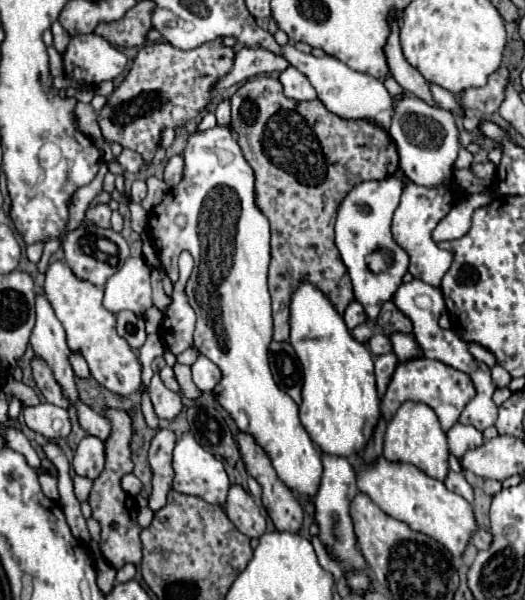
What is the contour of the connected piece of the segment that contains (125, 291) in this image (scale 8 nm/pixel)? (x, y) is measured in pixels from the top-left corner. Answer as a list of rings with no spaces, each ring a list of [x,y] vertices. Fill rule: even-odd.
[[[126,259],[126,263],[116,271],[104,287],[104,307],[110,313],[134,311],[144,315],[152,307],[150,291],[150,269],[144,259]]]

